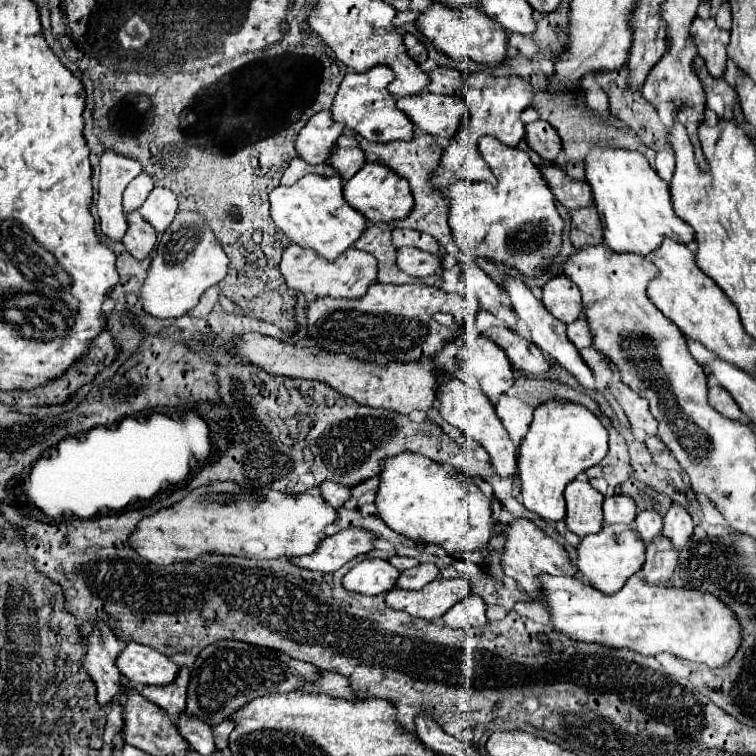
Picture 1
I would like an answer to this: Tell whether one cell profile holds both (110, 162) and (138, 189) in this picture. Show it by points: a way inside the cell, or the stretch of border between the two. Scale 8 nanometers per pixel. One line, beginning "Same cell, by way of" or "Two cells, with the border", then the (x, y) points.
Two cells, with the border (126, 215), (123, 212), (122, 207), (123, 194), (125, 193), (127, 186), (142, 171)

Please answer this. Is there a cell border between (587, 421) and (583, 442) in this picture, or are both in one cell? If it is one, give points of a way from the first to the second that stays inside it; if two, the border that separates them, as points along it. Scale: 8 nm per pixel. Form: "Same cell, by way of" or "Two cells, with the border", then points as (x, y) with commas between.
Same cell, by way of (583, 432)

